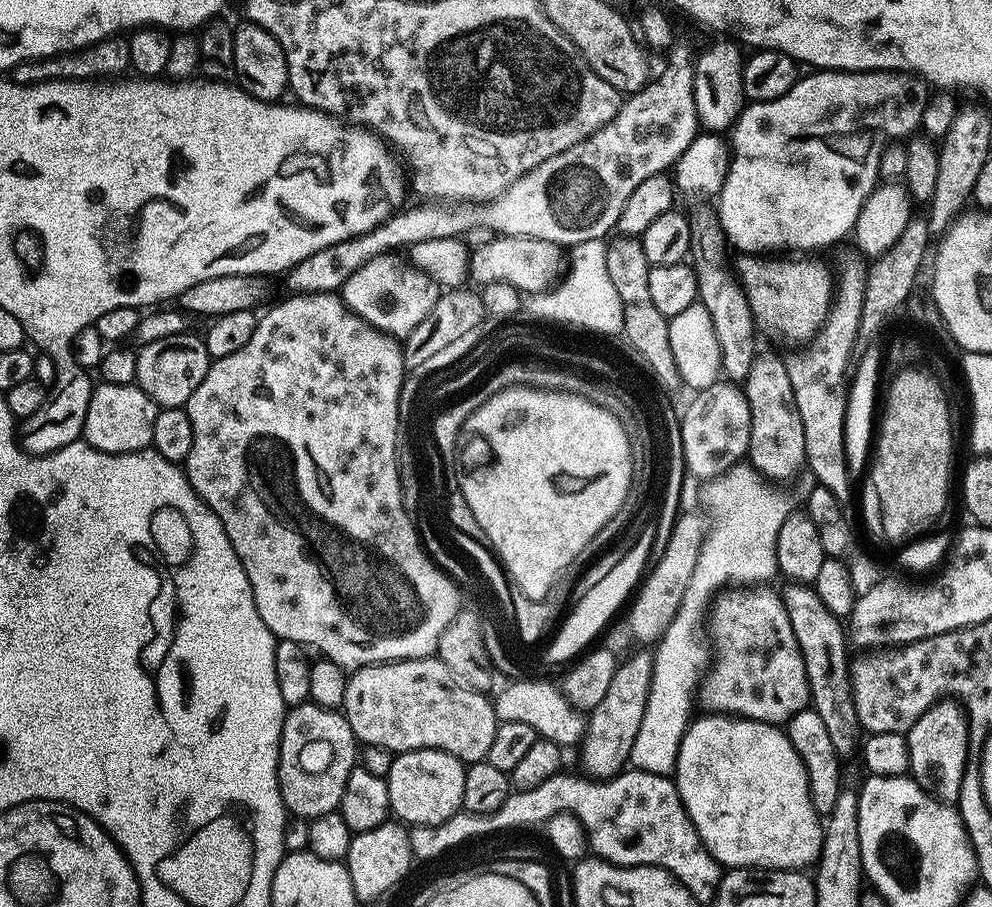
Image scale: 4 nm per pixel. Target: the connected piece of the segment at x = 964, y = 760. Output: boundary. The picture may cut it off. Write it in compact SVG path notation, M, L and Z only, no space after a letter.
M941 702L918 718L906 735L910 750L908 767L912 779L941 802L959 801L964 769L970 764L968 717L964 715L963 709L954 702Z

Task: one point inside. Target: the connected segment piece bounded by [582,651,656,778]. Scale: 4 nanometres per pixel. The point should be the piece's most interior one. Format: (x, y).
(612, 726)

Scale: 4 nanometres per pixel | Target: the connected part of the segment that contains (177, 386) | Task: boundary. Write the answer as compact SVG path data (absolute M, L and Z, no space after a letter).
M187 330L172 337L158 338L136 352L136 384L160 408L184 408L190 394L198 390L202 378L206 378L208 368L212 365L213 359L206 350L203 335L195 336L193 332Z

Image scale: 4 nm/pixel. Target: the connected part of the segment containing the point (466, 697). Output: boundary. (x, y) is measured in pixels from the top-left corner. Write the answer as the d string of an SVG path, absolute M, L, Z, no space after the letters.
M435 655L419 656L416 660L394 660L382 664L367 664L364 668L355 669L349 675L348 685L346 686L346 694L342 705L342 715L348 720L348 725L352 728L353 734L361 745L373 744L376 748L385 748L391 754L399 754L402 752L413 752L419 748L437 748L443 752L448 752L452 756L457 756L459 760L463 760L465 765L474 764L478 760L485 759L490 750L490 742L494 740L498 717L493 701L487 700L483 691L470 688L467 684L456 679L446 665L443 664Z

